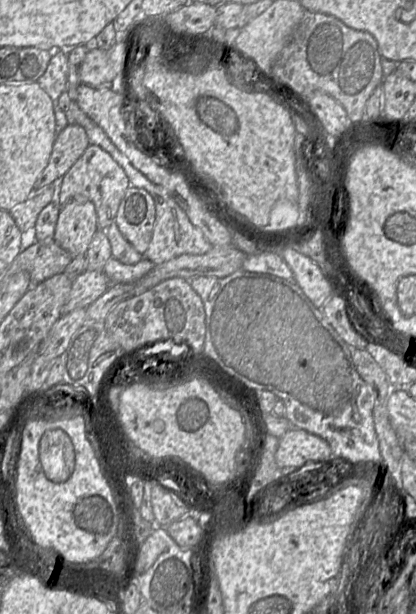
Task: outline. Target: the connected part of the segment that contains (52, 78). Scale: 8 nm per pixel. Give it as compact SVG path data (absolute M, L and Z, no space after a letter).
M55 50L46 71L37 80L53 100L57 122L57 135L69 124L65 112L59 107L59 97L67 90L68 72L69 63L66 52Z

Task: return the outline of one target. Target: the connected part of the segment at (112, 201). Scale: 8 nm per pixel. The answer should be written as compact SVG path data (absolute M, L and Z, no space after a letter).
M89 144L82 156L68 172L51 185L58 185L57 203L62 207L76 197L85 197L93 202L98 219L98 230L115 223L117 211L130 181L124 170L109 153L101 147Z

